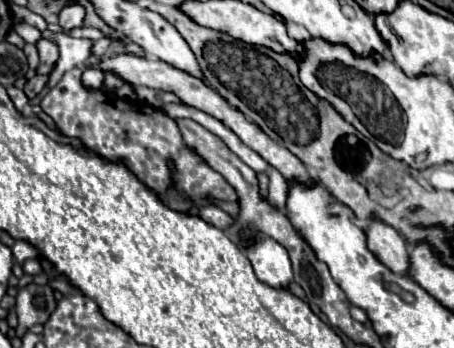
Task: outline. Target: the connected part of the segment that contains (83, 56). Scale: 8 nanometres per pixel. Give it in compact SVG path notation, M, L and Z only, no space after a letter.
M45 30L43 36L45 38L51 38L59 46L59 60L55 64L53 74L49 76L49 86L51 88L61 80L61 76L67 70L85 64L85 60L93 54L93 44L95 44L93 40L87 40L87 38L71 38L67 34L55 34L55 32L51 34L49 30Z

